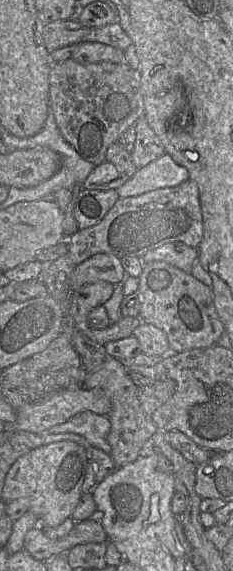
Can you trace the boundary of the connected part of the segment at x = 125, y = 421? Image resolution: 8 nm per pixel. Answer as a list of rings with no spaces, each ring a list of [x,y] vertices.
[[[108,355],[105,361],[91,372],[88,372],[83,383],[83,389],[102,388],[111,401],[108,414],[111,427],[108,433],[108,443],[111,447],[110,456],[116,468],[135,461],[140,456],[140,450],[146,441],[157,431],[152,420],[153,412],[164,404],[175,392],[176,383],[173,380],[155,381],[154,386],[138,388],[126,371],[126,366],[113,356]]]

